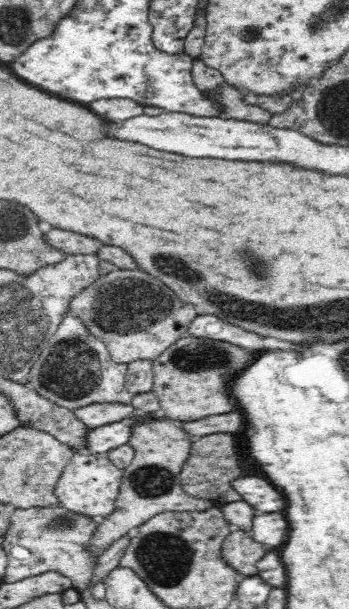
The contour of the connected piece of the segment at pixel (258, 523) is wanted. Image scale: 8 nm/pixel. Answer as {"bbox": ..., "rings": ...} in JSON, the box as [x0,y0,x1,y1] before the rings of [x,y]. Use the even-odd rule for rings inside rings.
{"bbox":[251,513,289,550],"rings":[[[260,513],[253,518],[251,535],[255,541],[276,550],[288,540],[289,529],[283,513]]]}

